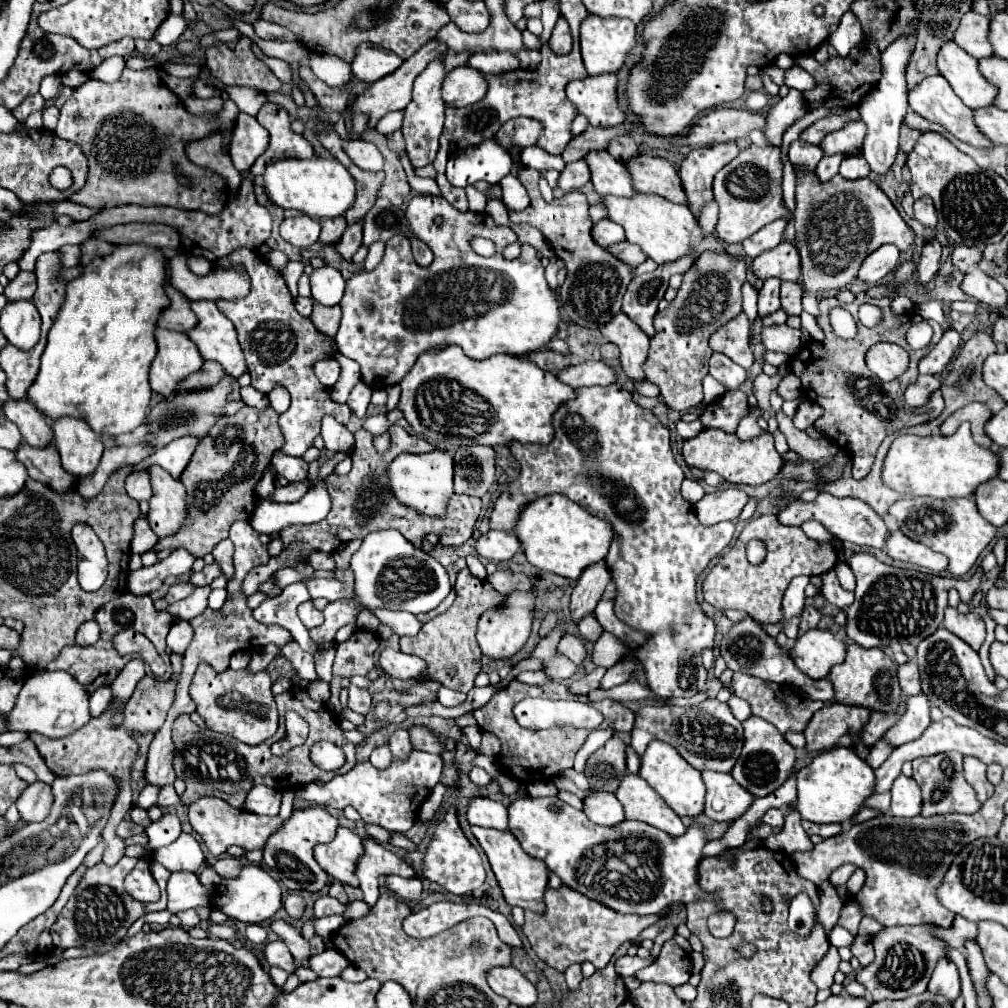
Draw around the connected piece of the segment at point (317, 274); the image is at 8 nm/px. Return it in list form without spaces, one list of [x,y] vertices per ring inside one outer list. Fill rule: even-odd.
[[[322,266],[310,274],[310,286],[312,286],[312,298],[316,302],[324,306],[334,306],[342,300],[342,292],[346,284],[336,268]]]

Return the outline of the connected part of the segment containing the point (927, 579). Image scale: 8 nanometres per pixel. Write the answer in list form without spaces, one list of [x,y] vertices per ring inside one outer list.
[[[860,552],[850,560],[850,568],[856,576],[856,600],[852,606],[844,608],[848,614],[848,638],[864,648],[888,646],[890,642],[908,642],[918,646],[926,636],[934,634],[942,624],[946,602],[946,592],[950,588],[966,592],[966,602],[972,600],[974,592],[982,582],[982,566],[970,580],[940,578],[924,574],[918,570],[902,570],[878,562],[872,554]]]

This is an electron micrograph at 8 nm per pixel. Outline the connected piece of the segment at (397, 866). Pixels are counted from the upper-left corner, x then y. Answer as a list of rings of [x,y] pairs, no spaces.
[[[362,838],[362,848],[364,852],[356,862],[354,876],[360,882],[363,900],[370,906],[374,906],[378,900],[378,878],[382,874],[398,874],[404,878],[416,876],[416,870],[408,862],[398,858],[392,850],[386,850],[374,838]]]

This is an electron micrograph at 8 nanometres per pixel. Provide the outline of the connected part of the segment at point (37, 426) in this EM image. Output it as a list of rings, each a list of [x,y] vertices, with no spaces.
[[[26,398],[6,400],[2,404],[2,412],[8,420],[12,420],[20,428],[20,434],[26,444],[30,446],[50,444],[50,424],[38,410],[34,410],[34,406]]]

